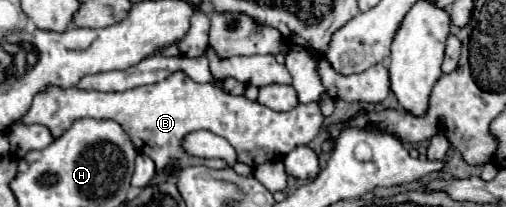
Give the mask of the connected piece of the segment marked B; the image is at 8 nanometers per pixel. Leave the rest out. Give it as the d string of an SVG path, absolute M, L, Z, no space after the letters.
M176 72L164 82L138 86L126 92L88 92L76 86L46 86L46 90L34 96L30 110L16 124L42 124L52 132L54 138L58 138L78 118L118 122L130 136L134 148L150 156L158 168L168 166L172 158L180 158L180 170L196 164L204 164L208 168L226 168L224 160L190 156L182 146L184 136L190 132L210 130L216 136L226 138L236 150L238 160L254 168L262 162L282 160L292 148L312 142L324 120L318 106L298 104L290 112L276 112L260 106L258 102L250 102L244 96L224 94L218 84L198 84L186 74Z

